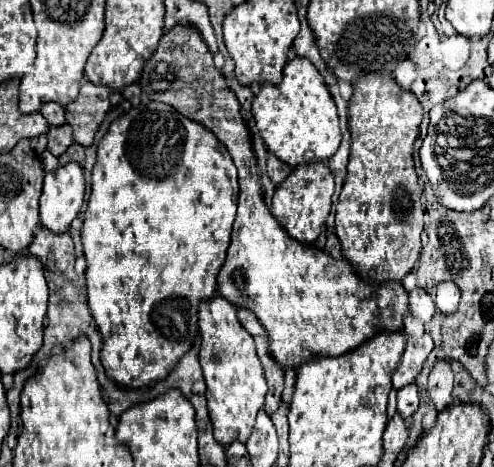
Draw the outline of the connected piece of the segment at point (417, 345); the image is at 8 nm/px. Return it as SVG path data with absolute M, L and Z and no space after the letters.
M426 333L420 337L410 337L408 347L402 353L400 365L392 375L394 389L402 389L404 385L410 385L416 381L416 375L422 371L422 365L432 349L434 349L434 343Z

